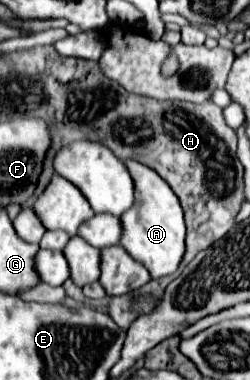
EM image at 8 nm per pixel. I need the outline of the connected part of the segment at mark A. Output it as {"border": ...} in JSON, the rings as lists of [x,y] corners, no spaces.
{"border":[[[126,161],[130,175],[134,179],[136,187],[136,203],[126,215],[122,215],[122,247],[138,259],[152,275],[152,279],[160,279],[164,275],[170,275],[178,269],[184,251],[186,251],[186,223],[184,223],[184,211],[180,207],[178,197],[170,187],[166,187],[166,181],[158,179],[156,171],[150,171],[146,165],[136,161]]]}

